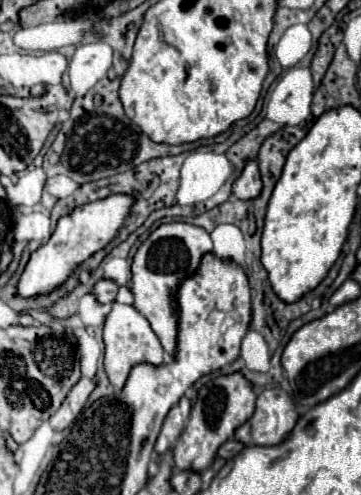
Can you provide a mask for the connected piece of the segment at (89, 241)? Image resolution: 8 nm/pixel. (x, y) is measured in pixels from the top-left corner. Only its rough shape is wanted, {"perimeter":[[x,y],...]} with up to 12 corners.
{"perimeter":[[111,194],[59,218],[31,254],[19,298],[49,296],[103,250],[135,198]]}

